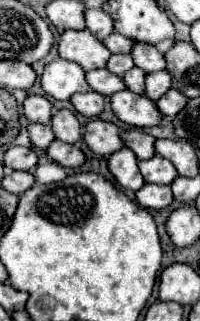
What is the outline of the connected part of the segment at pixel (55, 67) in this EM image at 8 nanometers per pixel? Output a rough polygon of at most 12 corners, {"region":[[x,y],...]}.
{"region":[[54,59],[40,77],[54,99],[88,91],[84,69]]}

